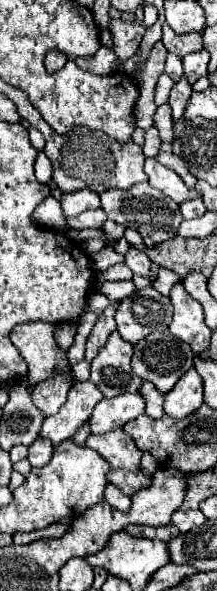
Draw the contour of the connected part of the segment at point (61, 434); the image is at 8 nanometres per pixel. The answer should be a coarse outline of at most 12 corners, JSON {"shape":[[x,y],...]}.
{"shape":[[75,381],[59,413],[43,421],[41,437],[69,439],[91,415],[101,391]]}

